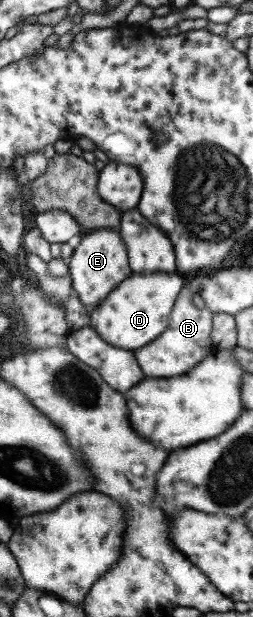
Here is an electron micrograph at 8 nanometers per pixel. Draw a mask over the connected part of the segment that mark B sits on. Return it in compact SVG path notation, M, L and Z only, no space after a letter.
M184 284L173 303L168 324L163 332L135 352L137 365L143 370L144 376L153 376L153 378L183 375L194 368L195 364L198 364L204 357L215 354L217 348L209 337L211 328L212 312L207 307L197 308L193 305L193 291L187 287L187 284Z

